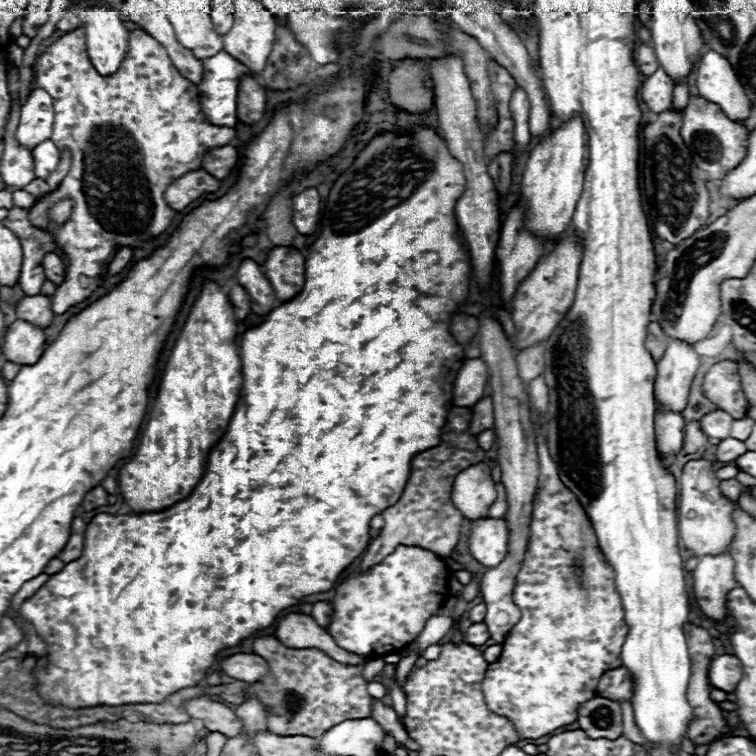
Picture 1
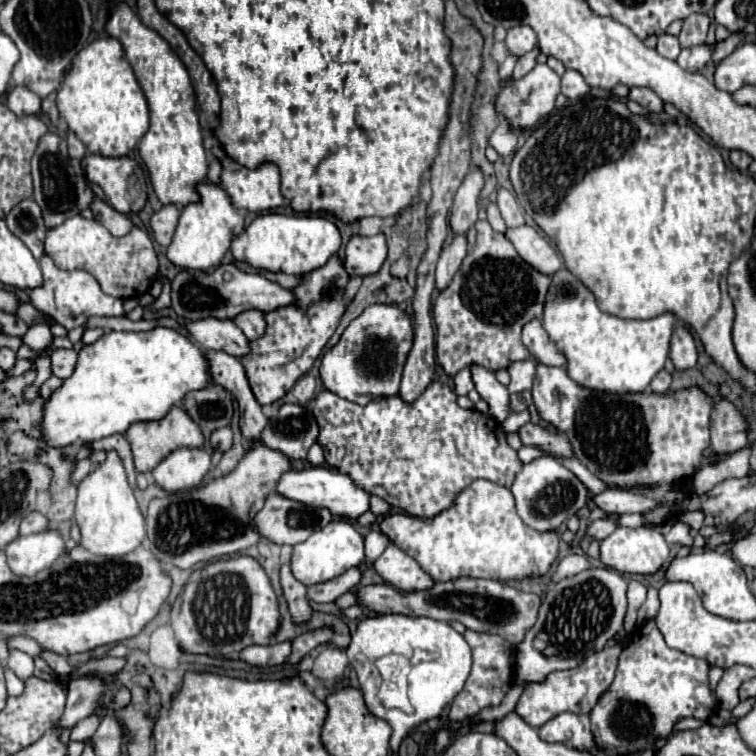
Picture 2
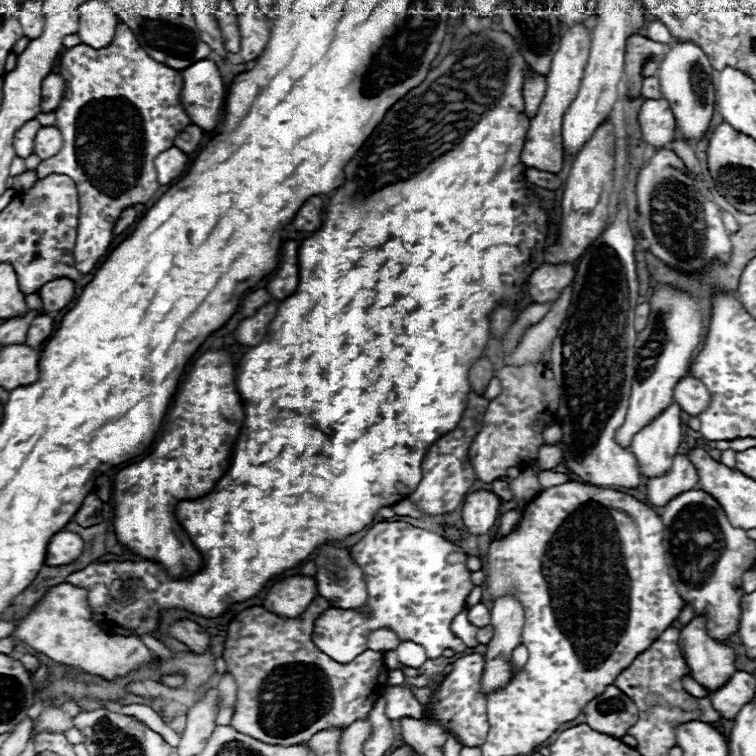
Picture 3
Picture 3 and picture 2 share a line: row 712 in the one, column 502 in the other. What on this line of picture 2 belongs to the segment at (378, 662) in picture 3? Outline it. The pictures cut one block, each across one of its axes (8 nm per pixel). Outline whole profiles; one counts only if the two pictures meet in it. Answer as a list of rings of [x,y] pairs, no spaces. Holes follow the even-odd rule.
[[[478,220],[474,224],[474,230],[474,246],[468,250],[468,256],[464,258],[452,282],[444,290],[440,290],[440,294],[434,300],[434,322],[438,330],[436,356],[448,376],[458,374],[470,362],[478,362],[486,370],[496,372],[504,370],[514,360],[528,360],[530,352],[522,344],[520,332],[522,326],[530,322],[530,318],[542,318],[544,296],[550,286],[550,276],[540,274],[530,264],[526,264],[514,250],[514,244],[504,234],[494,232],[486,220]]]

